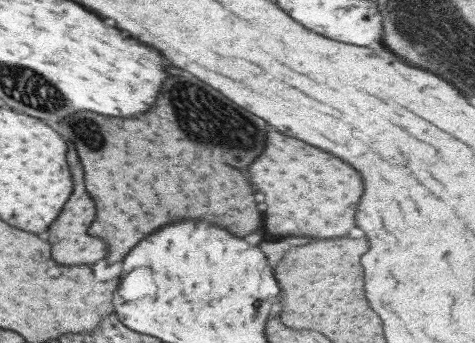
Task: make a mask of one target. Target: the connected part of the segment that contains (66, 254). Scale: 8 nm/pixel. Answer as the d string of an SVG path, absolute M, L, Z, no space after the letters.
M71 145L69 151L67 151L67 163L69 163L69 169L73 173L73 183L75 183L75 189L71 193L71 199L65 203L61 215L55 219L55 223L49 227L49 243L51 243L51 253L53 253L53 259L61 265L67 265L67 263L95 263L99 259L105 259L107 255L107 245L105 241L101 239L95 239L91 235L87 235L87 229L89 225L93 223L95 219L95 203L93 199L87 195L87 189L85 189L85 173L83 173L83 167L79 163L79 157L77 157L77 151L75 147Z

